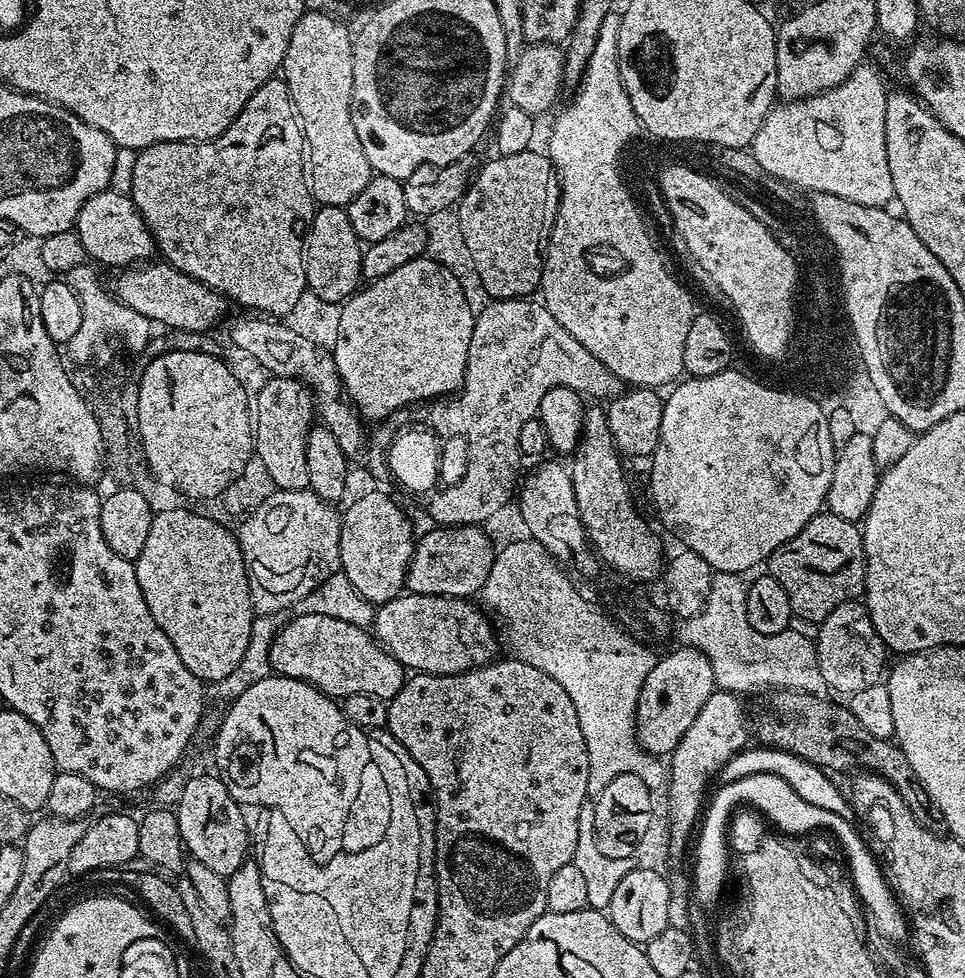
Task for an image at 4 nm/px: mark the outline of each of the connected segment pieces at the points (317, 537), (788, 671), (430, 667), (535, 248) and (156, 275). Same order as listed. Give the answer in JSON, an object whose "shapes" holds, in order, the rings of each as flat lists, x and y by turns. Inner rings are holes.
{"shapes":[[[275,490,243,517,244,525,238,528,238,539,244,552,244,561,254,581,252,606,259,615,269,616,271,612,291,609,306,594,313,592,326,577,339,569,341,513,332,508,335,507,329,501,318,498,318,494,310,490]],[[716,572,707,600,697,616,685,619,676,636,684,636,683,647,697,648,706,654,721,691,745,694,756,688,777,688,823,695,827,691,818,662,815,641,790,629,778,635,759,634,746,615,747,581,735,572]],[[401,594,375,609,370,625,377,642,413,673,449,676,497,659,496,632,468,598]],[[529,150,509,156,497,155,496,160,489,164,484,164,481,168,479,165,458,205,462,235,470,250,470,258,473,259,474,272,480,275,480,284,488,295,486,297,493,301,528,298,540,286,544,269,542,245,551,233,552,223,556,221,556,211,560,205,560,177,556,175,556,167,547,155,543,151,536,151]],[[145,262,129,266,119,273,114,295,126,306,138,310,157,325,177,328,180,332,204,332,224,316,225,297,202,282,182,274,167,262]]]}

